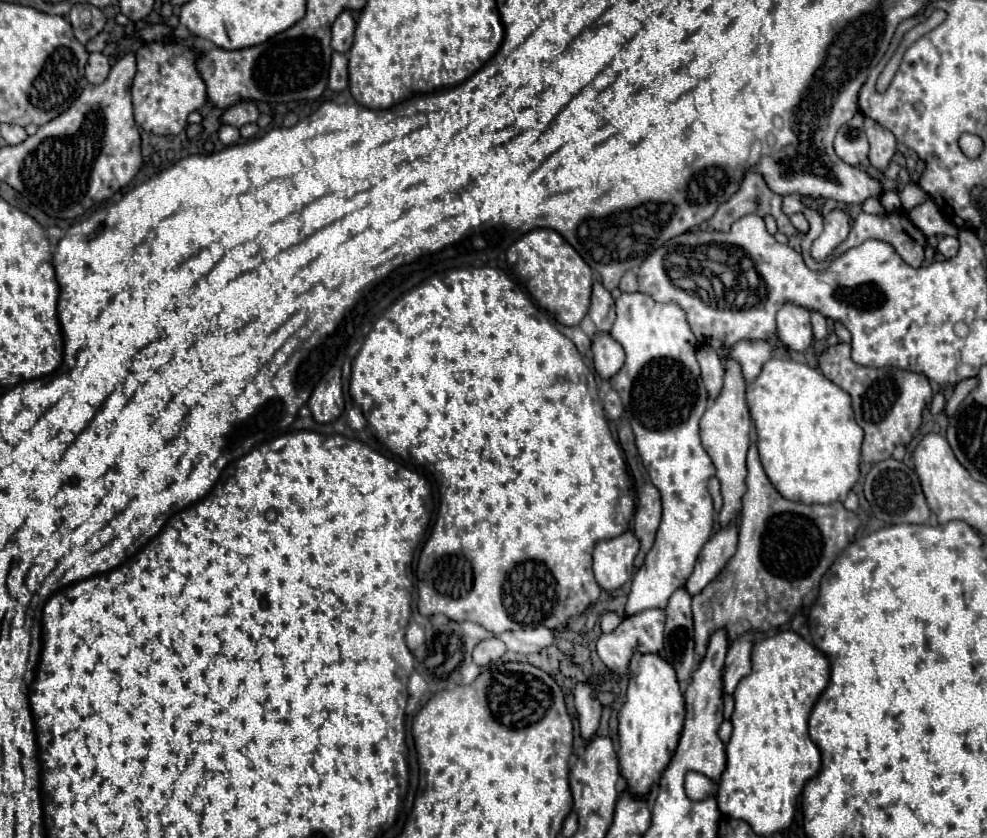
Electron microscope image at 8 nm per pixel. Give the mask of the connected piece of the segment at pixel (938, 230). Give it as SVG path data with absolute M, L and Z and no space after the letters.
M926 199L922 205L916 205L916 213L908 213L908 217L912 219L912 223L916 223L916 227L920 227L920 231L924 231L926 237L930 235L956 235L958 227L948 223L940 211L936 209L932 199Z

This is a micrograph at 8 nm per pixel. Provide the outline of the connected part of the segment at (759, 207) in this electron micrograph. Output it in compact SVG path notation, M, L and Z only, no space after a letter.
M746 173L746 181L742 181L742 187L718 207L708 225L716 231L728 231L730 225L744 215L754 213L762 219L766 215L772 215L778 223L778 231L792 237L796 235L796 229L790 219L782 213L782 199L782 195L776 195L768 189L760 173Z

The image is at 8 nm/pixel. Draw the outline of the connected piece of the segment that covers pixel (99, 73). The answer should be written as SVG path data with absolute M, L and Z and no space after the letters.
M90 53L88 63L86 63L86 79L98 85L108 77L108 71L110 71L108 57L104 53Z

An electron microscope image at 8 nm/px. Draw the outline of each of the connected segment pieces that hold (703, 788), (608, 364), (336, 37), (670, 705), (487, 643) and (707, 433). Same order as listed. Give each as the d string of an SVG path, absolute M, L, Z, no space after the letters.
M690 771L686 775L686 795L692 799L692 801L698 801L698 799L706 799L706 797L714 797L718 791L718 785L714 781L710 781L708 777L704 777L702 773L696 773L696 771Z
M598 331L592 339L592 353L594 353L594 367L602 379L610 379L614 373L620 371L624 365L624 349L610 333Z
M344 9L334 25L332 25L332 49L334 51L340 51L340 53L346 53L350 47L352 47L352 39L354 39L354 17L352 17L352 11Z
M642 655L640 663L630 675L626 703L618 715L620 773L626 779L626 785L636 791L636 795L652 791L654 783L658 783L660 775L668 767L680 739L684 715L684 697L672 665L660 659L660 655Z
M490 637L490 639L480 641L474 647L474 663L486 667L486 665L498 661L504 653L506 653L506 645L498 637Z
M724 359L722 365L726 367L724 371L724 387L716 399L710 399L708 409L700 421L700 437L702 445L708 451L708 455L714 461L716 467L716 477L720 479L722 485L722 495L724 495L724 507L720 511L720 525L728 525L736 521L736 515L740 513L742 505L742 495L746 491L744 487L744 477L746 477L746 451L750 447L750 431L752 431L752 417L750 417L750 407L746 401L746 383L744 377L740 375L740 363L732 363L732 359Z

